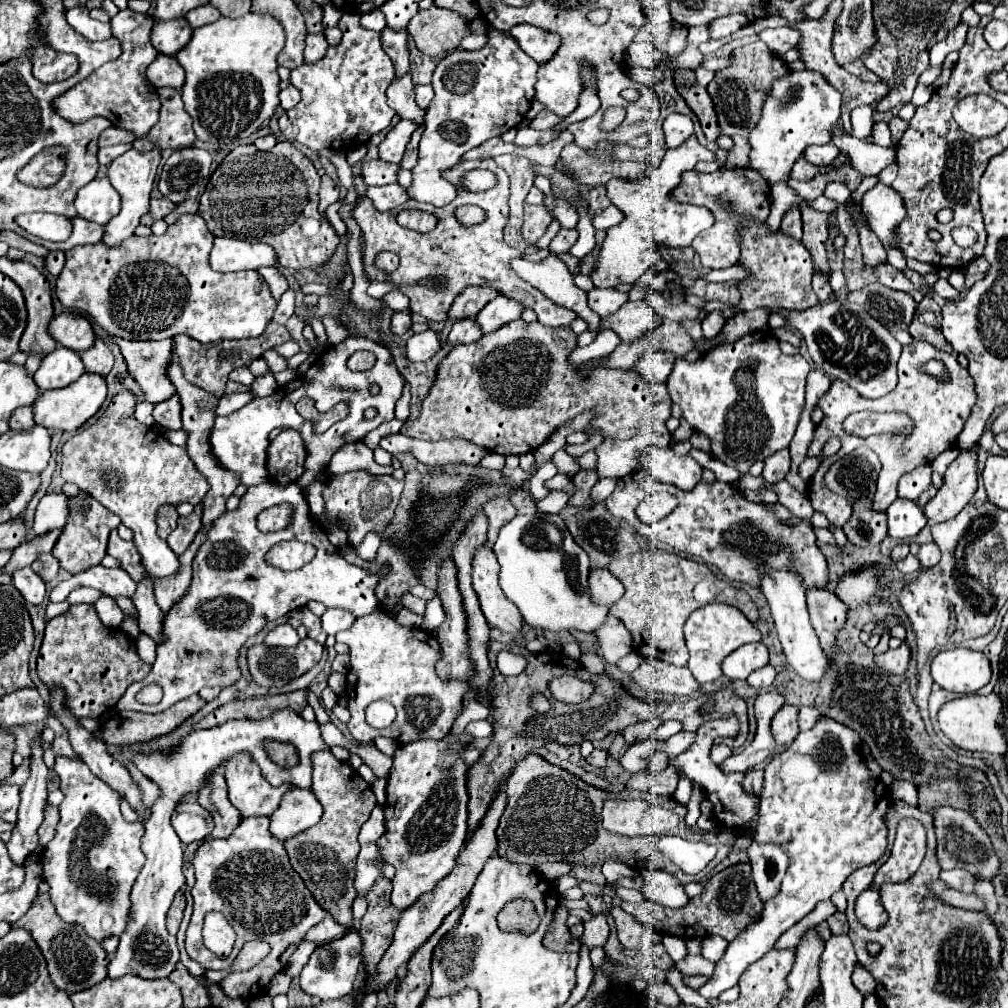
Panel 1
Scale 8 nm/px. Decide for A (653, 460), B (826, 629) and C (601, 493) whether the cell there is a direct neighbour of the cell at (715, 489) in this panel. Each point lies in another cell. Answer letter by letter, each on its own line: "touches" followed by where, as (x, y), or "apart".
A: touches (685, 490)
B: touches (816, 587)
C: touches (611, 491)

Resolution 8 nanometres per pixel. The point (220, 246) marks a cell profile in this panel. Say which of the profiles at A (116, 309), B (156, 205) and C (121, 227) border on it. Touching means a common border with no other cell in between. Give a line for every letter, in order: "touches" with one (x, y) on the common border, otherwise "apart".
A: touches (218, 270)
B: apart
C: apart

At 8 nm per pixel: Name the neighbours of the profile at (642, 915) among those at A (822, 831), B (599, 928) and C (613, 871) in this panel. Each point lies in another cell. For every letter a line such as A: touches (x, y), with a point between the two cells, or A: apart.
A: touches (749, 923)
B: apart
C: apart

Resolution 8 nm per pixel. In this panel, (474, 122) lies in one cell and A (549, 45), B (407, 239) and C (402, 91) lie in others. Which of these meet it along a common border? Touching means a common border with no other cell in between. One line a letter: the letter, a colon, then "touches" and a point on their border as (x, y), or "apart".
A: touches (524, 50)
B: touches (433, 204)
C: touches (424, 117)

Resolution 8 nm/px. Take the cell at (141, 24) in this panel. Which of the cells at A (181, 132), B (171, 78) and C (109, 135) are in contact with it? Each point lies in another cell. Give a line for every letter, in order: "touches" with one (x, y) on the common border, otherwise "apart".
A: touches (158, 116)
B: touches (146, 74)
C: touches (124, 130)

